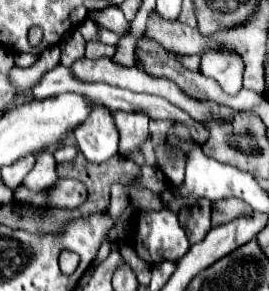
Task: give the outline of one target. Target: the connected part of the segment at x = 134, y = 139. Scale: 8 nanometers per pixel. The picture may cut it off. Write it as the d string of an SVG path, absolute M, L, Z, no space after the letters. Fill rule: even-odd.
M116 111L116 125L120 131L120 155L126 157L130 151L138 149L148 139L148 115L142 115L142 111Z

